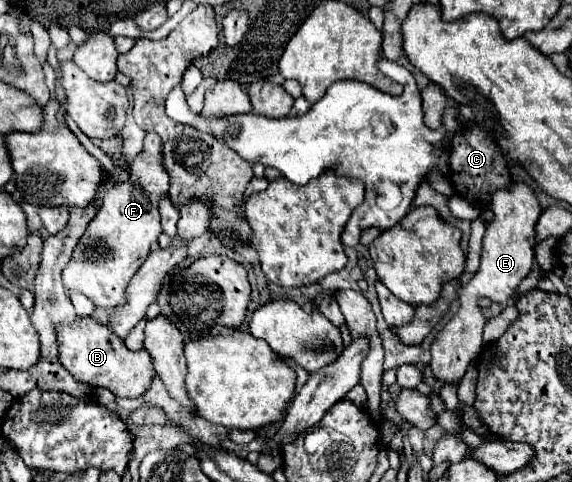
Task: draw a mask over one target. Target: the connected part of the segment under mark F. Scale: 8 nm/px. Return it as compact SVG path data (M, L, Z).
M155 132L143 140L143 152L129 164L129 180L103 192L103 202L85 234L79 238L69 264L63 270L67 290L79 290L101 308L125 302L125 288L149 256L151 244L161 234L159 198L169 194L169 172L163 166L163 144Z

